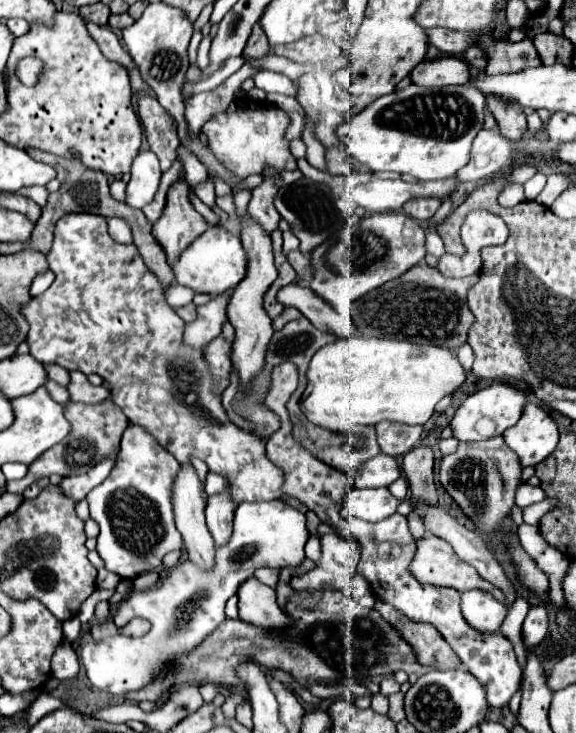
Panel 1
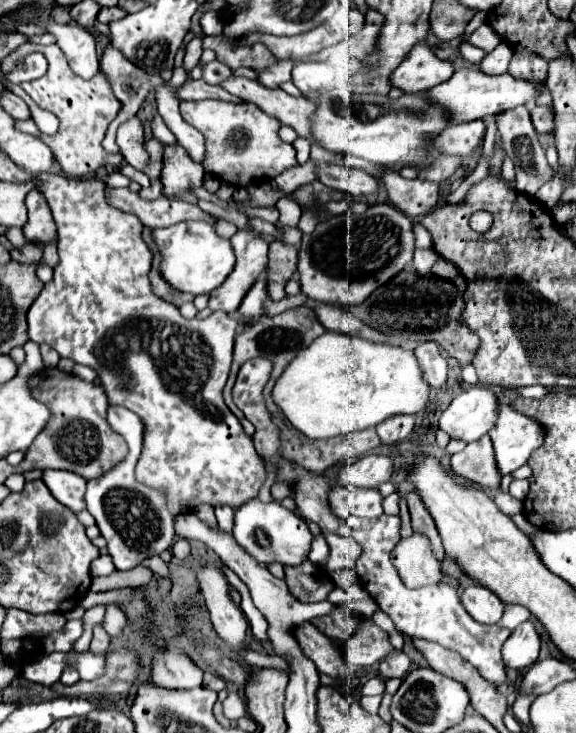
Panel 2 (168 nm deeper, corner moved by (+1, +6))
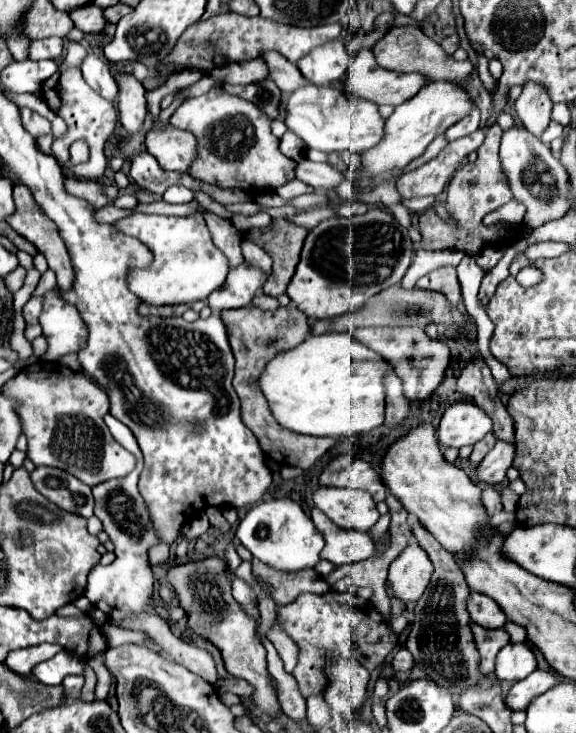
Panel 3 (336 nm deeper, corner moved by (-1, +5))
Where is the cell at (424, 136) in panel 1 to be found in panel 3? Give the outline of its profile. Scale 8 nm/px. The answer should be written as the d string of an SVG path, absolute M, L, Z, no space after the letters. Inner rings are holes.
M300 87L286 99L286 119L284 125L288 131L298 135L308 149L318 151L342 151L362 153L374 147L384 133L384 119L378 113L378 107L370 101L360 101L354 105L346 95L334 87Z

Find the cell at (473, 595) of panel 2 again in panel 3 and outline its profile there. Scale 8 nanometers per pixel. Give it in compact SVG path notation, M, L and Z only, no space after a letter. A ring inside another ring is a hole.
M472 593L468 597L468 613L470 613L474 623L484 625L488 629L504 627L504 623L508 621L508 617L500 609L500 605L484 593Z

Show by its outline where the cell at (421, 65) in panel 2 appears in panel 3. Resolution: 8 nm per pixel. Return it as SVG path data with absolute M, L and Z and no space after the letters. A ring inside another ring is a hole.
M362 49L356 59L352 61L348 69L348 81L346 81L346 97L360 97L366 101L372 101L376 105L400 105L414 97L426 83L426 77L420 77L420 73L396 73L380 67L374 61L374 55L370 49Z

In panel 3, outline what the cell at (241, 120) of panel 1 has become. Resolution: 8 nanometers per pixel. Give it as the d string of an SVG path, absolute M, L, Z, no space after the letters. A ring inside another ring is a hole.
M220 85L200 97L186 99L170 117L178 129L194 133L198 139L196 161L190 177L220 187L242 191L274 191L294 179L296 163L280 153L280 139L270 133L270 119L250 101L224 93Z

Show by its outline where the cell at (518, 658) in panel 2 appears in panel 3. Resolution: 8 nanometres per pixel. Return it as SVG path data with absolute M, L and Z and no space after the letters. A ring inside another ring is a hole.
M508 643L496 657L496 677L500 681L516 683L536 669L536 657L528 643Z

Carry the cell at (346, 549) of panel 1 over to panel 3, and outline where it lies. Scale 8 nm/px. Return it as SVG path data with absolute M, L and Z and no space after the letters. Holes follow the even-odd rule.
M312 509L310 519L326 541L326 547L322 549L322 559L340 567L364 561L374 555L374 543L368 537L368 533L340 529L332 521L328 521L328 517L324 517L320 509Z

